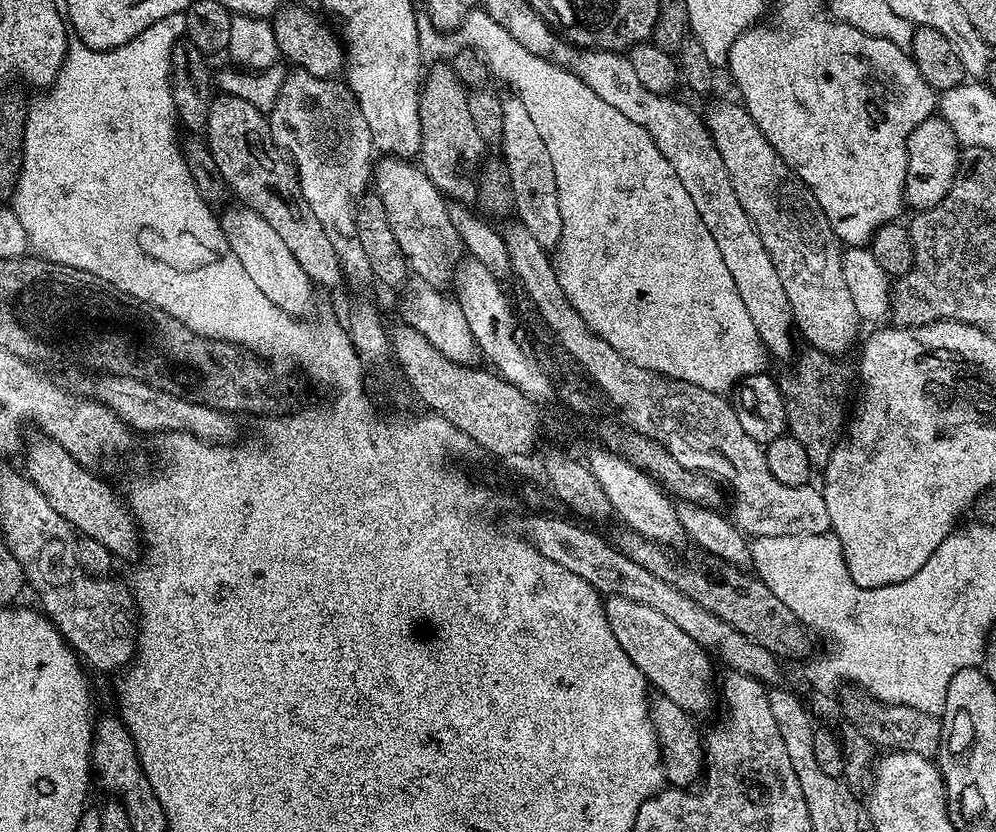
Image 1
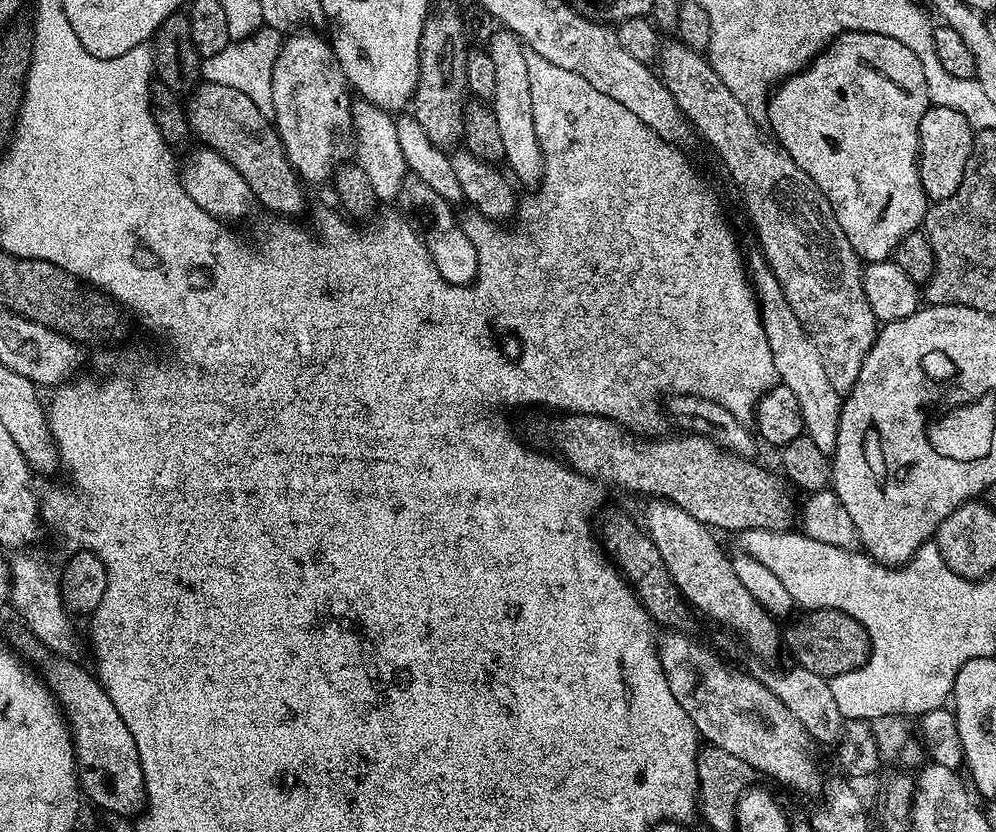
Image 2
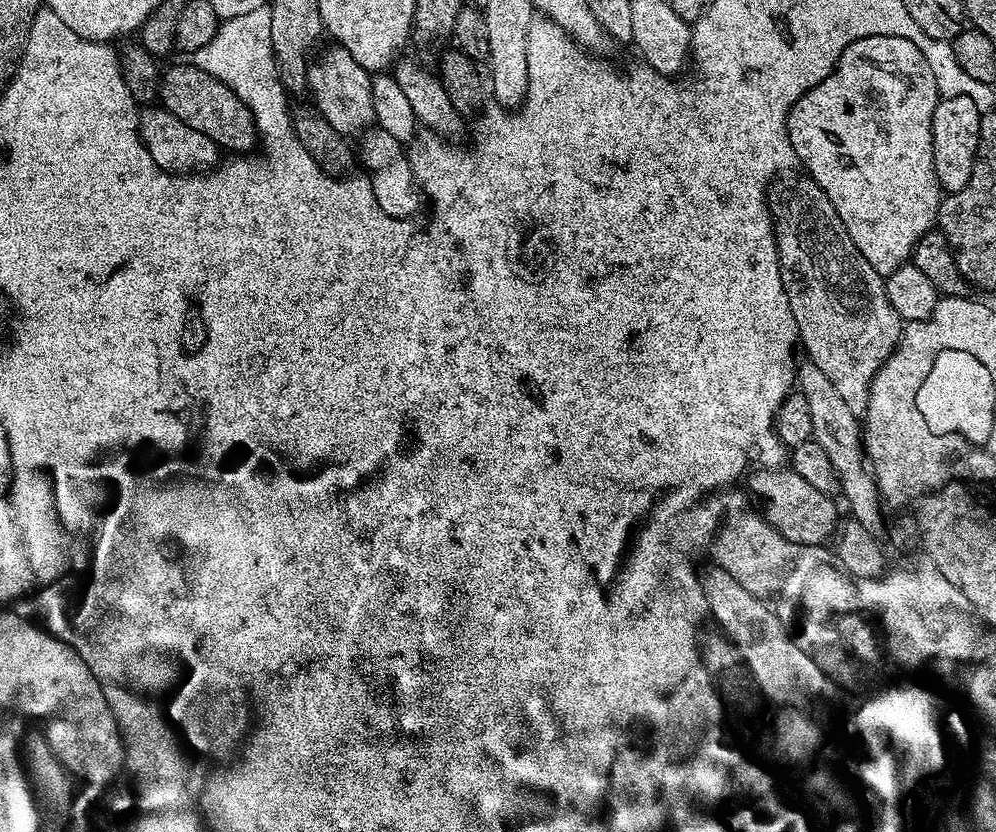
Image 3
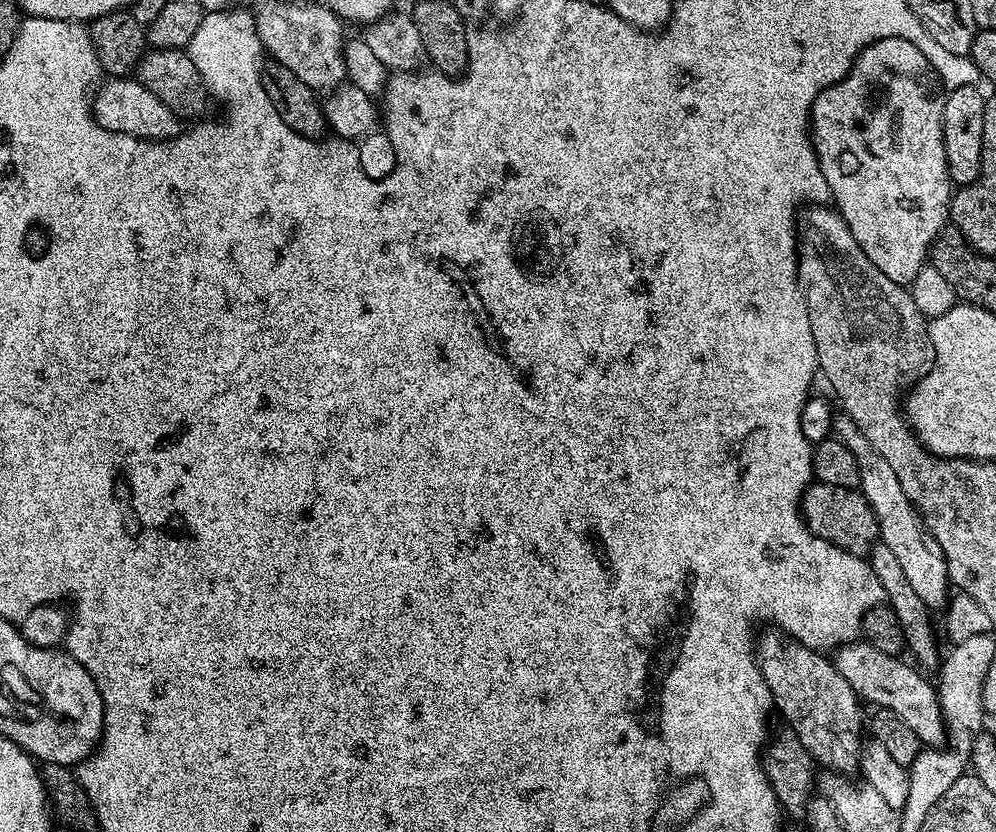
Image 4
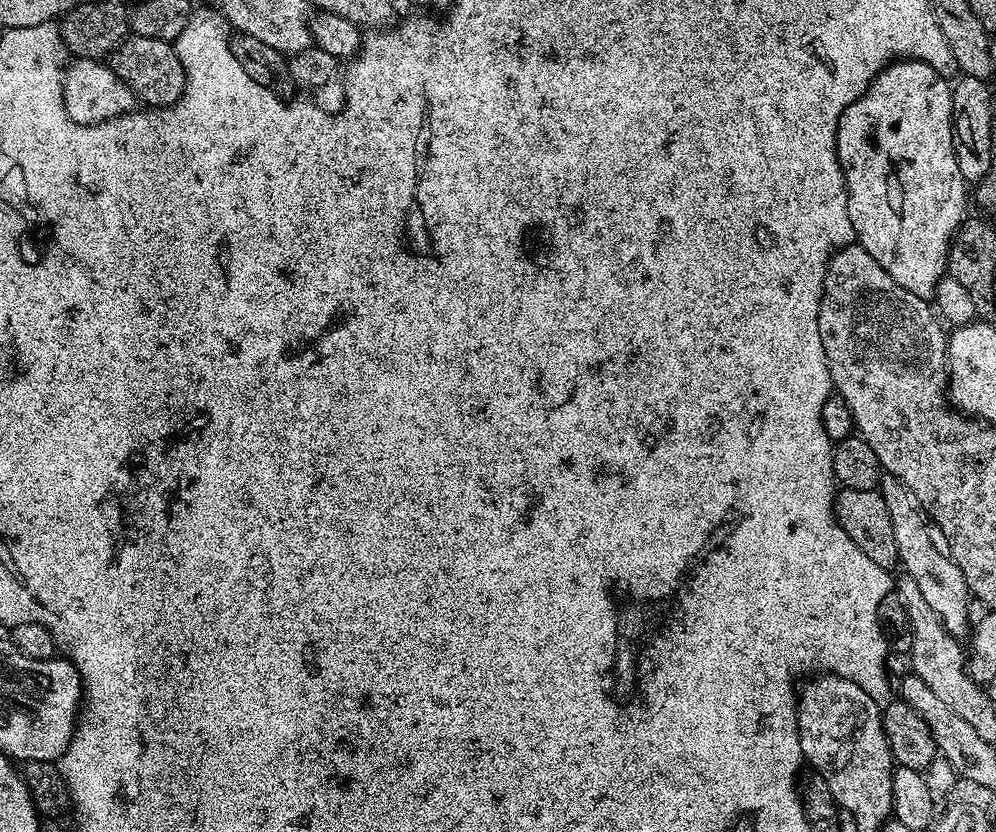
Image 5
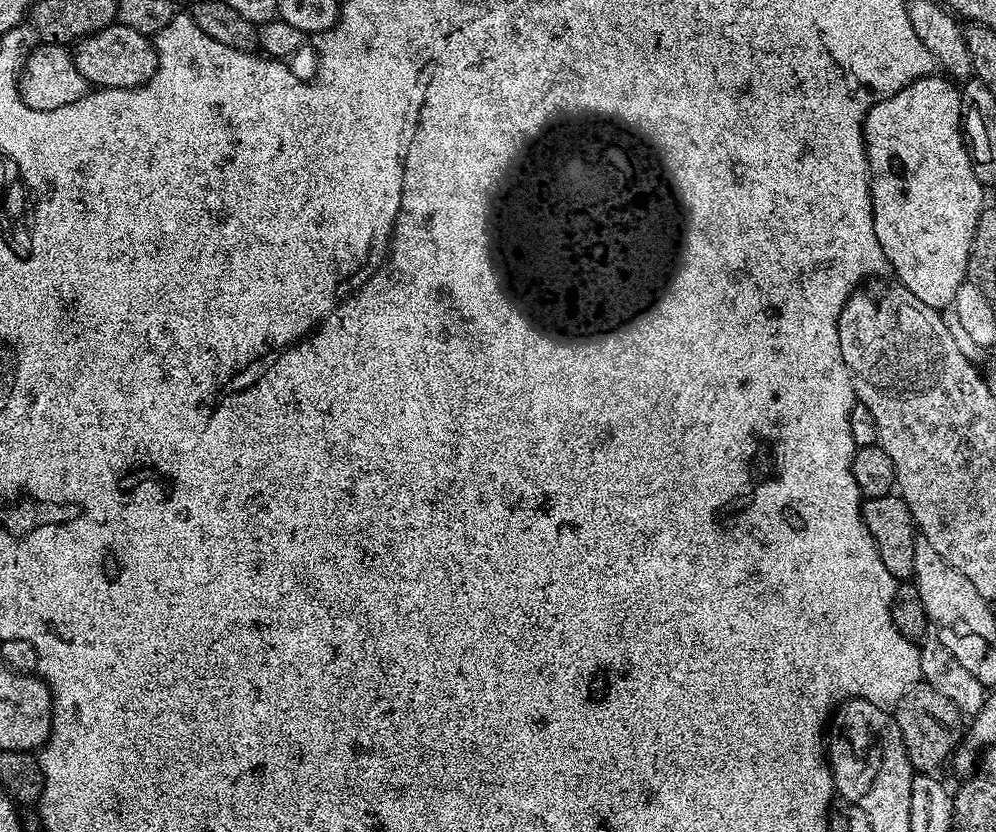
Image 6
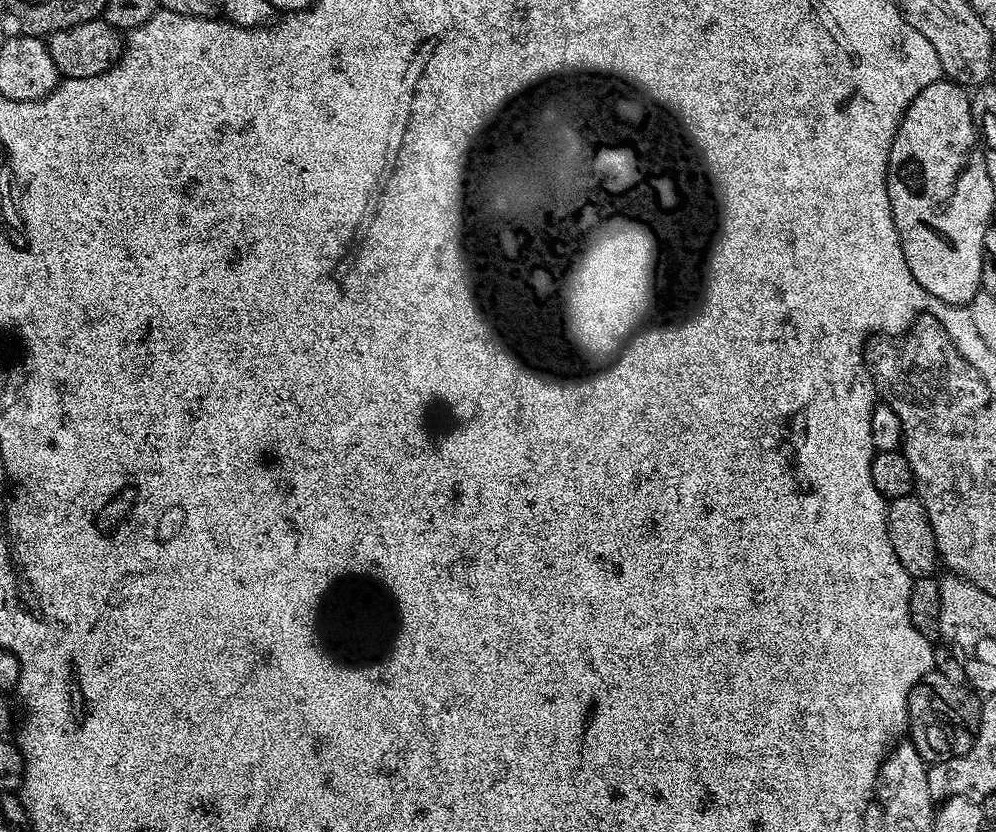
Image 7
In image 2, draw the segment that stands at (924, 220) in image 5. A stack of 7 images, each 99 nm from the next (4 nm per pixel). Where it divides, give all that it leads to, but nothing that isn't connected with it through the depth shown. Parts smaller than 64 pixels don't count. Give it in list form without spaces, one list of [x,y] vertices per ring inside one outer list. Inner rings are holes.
[[[844,32],[836,37],[820,55],[812,59],[807,68],[789,76],[769,95],[766,109],[767,127],[772,127],[771,135],[775,137],[781,148],[790,154],[790,158],[799,168],[806,170],[810,178],[822,190],[826,202],[834,210],[834,218],[838,218],[838,226],[842,226],[842,234],[846,234],[850,246],[860,256],[861,261],[886,260],[892,255],[892,251],[906,238],[906,234],[917,231],[923,225],[924,216],[928,213],[930,201],[922,190],[920,181],[920,123],[922,114],[926,114],[929,108],[928,87],[926,86],[926,74],[922,70],[922,62],[914,58],[909,48],[902,42],[890,38],[886,34],[874,34],[873,32]]]

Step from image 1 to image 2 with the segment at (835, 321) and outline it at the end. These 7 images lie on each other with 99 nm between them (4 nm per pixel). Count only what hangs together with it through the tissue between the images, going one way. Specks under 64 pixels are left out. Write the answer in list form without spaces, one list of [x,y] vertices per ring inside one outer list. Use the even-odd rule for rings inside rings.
[[[683,42],[665,43],[658,57],[658,75],[663,80],[666,90],[678,102],[678,106],[688,117],[693,129],[710,144],[720,155],[726,171],[732,175],[736,188],[740,191],[740,200],[752,219],[752,228],[760,239],[759,251],[764,253],[764,260],[770,270],[778,278],[782,286],[782,294],[786,294],[786,302],[790,302],[790,310],[798,314],[798,322],[810,334],[814,346],[818,346],[818,354],[822,354],[822,366],[826,366],[826,374],[830,377],[830,386],[841,394],[852,391],[854,382],[858,382],[858,370],[862,370],[862,362],[876,340],[878,321],[870,302],[866,300],[864,289],[864,268],[860,256],[850,246],[846,234],[842,234],[842,226],[838,226],[838,218],[834,218],[834,210],[830,202],[818,190],[814,178],[806,174],[790,158],[790,154],[780,147],[775,139],[766,135],[765,129],[759,128],[757,117],[730,94],[730,86],[718,78],[712,69],[707,55],[696,52]]]

